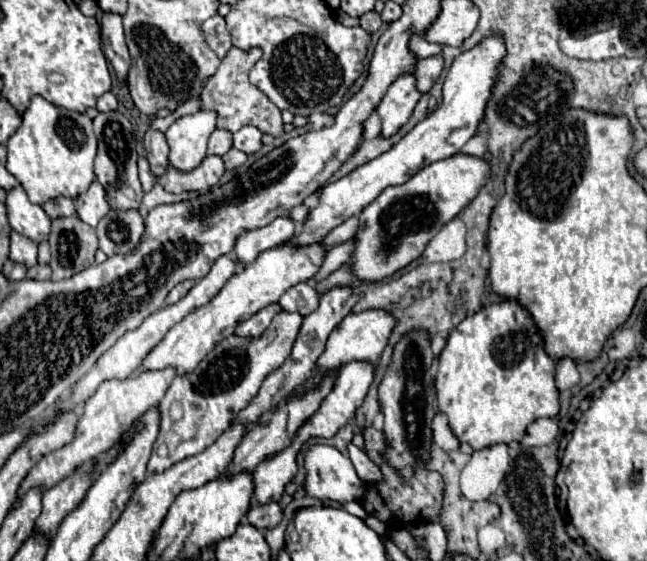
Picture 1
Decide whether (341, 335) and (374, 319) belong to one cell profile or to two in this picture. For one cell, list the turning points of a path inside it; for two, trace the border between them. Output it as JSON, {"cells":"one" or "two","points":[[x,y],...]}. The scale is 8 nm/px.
{"cells":"one","points":[[356,324]]}

